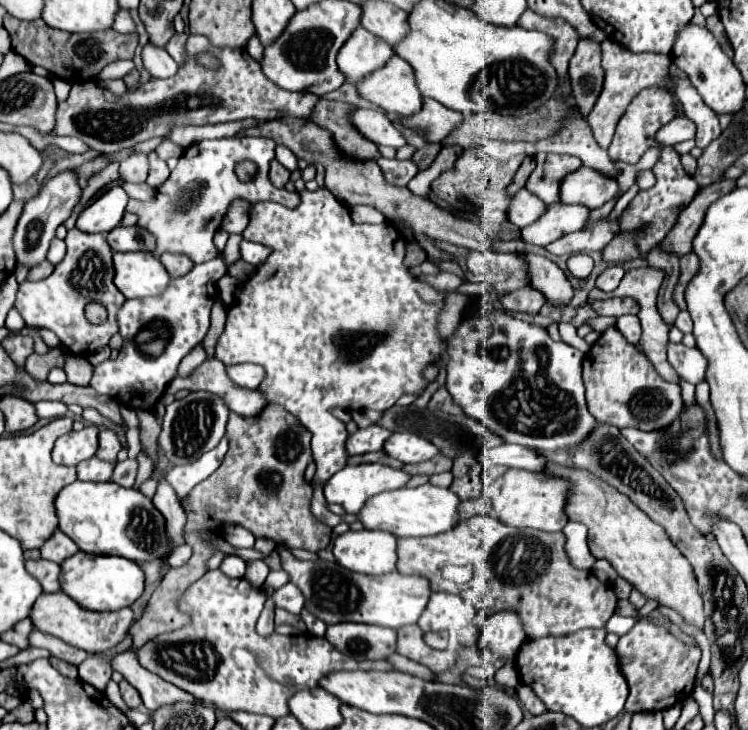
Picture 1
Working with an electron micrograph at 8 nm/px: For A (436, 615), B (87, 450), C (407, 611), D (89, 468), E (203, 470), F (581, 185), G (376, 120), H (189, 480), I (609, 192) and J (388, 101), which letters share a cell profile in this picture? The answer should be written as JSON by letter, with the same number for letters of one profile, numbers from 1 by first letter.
{"A":1,"B":2,"C":3,"D":4,"E":5,"F":6,"G":7,"H":5,"I":6,"J":8}

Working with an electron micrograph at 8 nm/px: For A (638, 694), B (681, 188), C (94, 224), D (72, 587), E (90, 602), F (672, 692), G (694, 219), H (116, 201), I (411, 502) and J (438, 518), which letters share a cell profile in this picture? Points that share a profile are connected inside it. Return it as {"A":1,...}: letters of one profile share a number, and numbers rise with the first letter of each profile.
{"A":1,"B":2,"C":3,"D":4,"E":4,"F":1,"G":5,"H":3,"I":6,"J":6}

